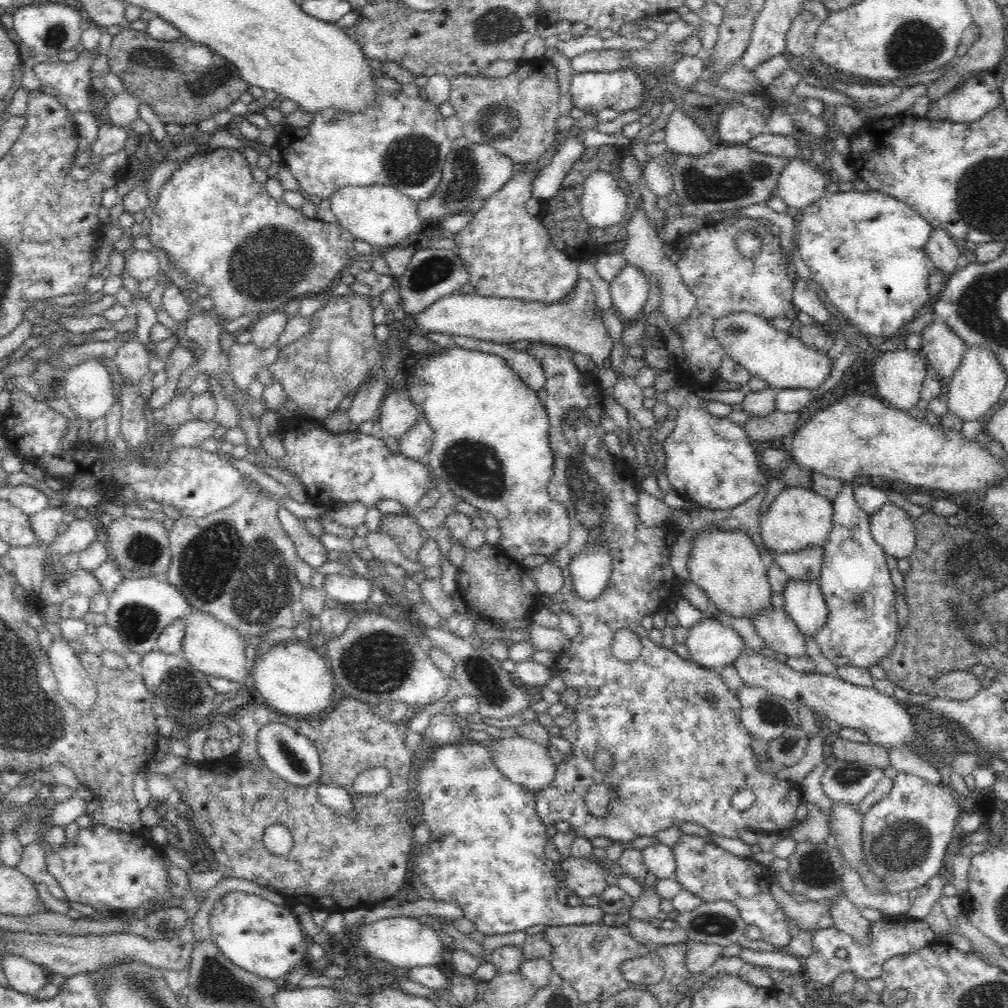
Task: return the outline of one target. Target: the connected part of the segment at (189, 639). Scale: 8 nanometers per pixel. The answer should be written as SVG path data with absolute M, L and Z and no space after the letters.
M193 610L185 620L186 631L183 643L184 658L194 670L205 676L227 678L234 682L247 682L246 640L233 627L216 620L207 612Z

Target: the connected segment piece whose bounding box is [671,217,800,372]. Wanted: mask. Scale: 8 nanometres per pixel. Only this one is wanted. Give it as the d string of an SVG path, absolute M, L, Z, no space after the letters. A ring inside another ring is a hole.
M738 217L722 222L710 223L698 232L688 232L676 242L681 256L676 268L684 285L694 294L696 306L686 322L671 326L683 344L688 371L702 368L720 368L725 356L721 344L711 336L713 322L735 312L749 312L762 318L794 320L797 313L793 310L793 289L800 282L794 282L786 273L786 263L782 258L781 237L772 234L770 229L757 218ZM744 229L754 231L762 239L762 250L758 256L746 258L736 248L737 234Z

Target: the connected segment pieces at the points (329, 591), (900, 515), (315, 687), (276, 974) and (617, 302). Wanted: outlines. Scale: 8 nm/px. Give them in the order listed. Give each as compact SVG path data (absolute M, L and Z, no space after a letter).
M330 574L325 576L323 589L325 596L334 598L344 604L368 602L370 593L376 583L372 583L356 574Z
M888 502L870 518L870 531L887 556L908 559L915 550L917 539L913 517L894 503Z
M298 639L271 647L263 657L256 655L253 665L253 684L257 688L258 701L288 716L311 718L328 714L336 702L334 682L326 657Z
M231 891L215 902L209 918L209 936L218 950L238 968L281 982L296 967L308 963L306 935L297 917L284 904L274 904L253 893Z
M628 262L608 287L613 307L617 308L619 320L625 324L623 328L628 328L628 324L634 327L640 319L650 290L645 273Z

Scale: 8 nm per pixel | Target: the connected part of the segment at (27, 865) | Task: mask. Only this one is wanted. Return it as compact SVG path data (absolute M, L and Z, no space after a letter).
M40 837L36 838L32 844L28 844L28 846L24 847L16 868L18 872L21 872L31 881L44 884L46 890L48 890L56 900L67 900L58 881L48 872L45 854L40 846L39 840Z

